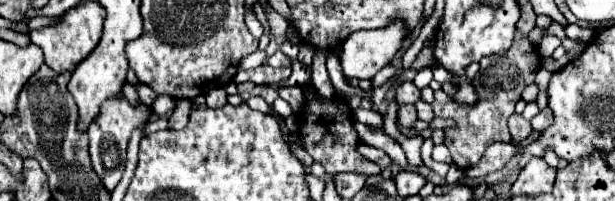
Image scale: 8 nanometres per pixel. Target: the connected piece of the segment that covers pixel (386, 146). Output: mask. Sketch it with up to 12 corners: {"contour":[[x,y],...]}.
{"contour":[[355,122],[362,143],[384,149],[400,169],[408,169],[402,147],[382,129]]}

